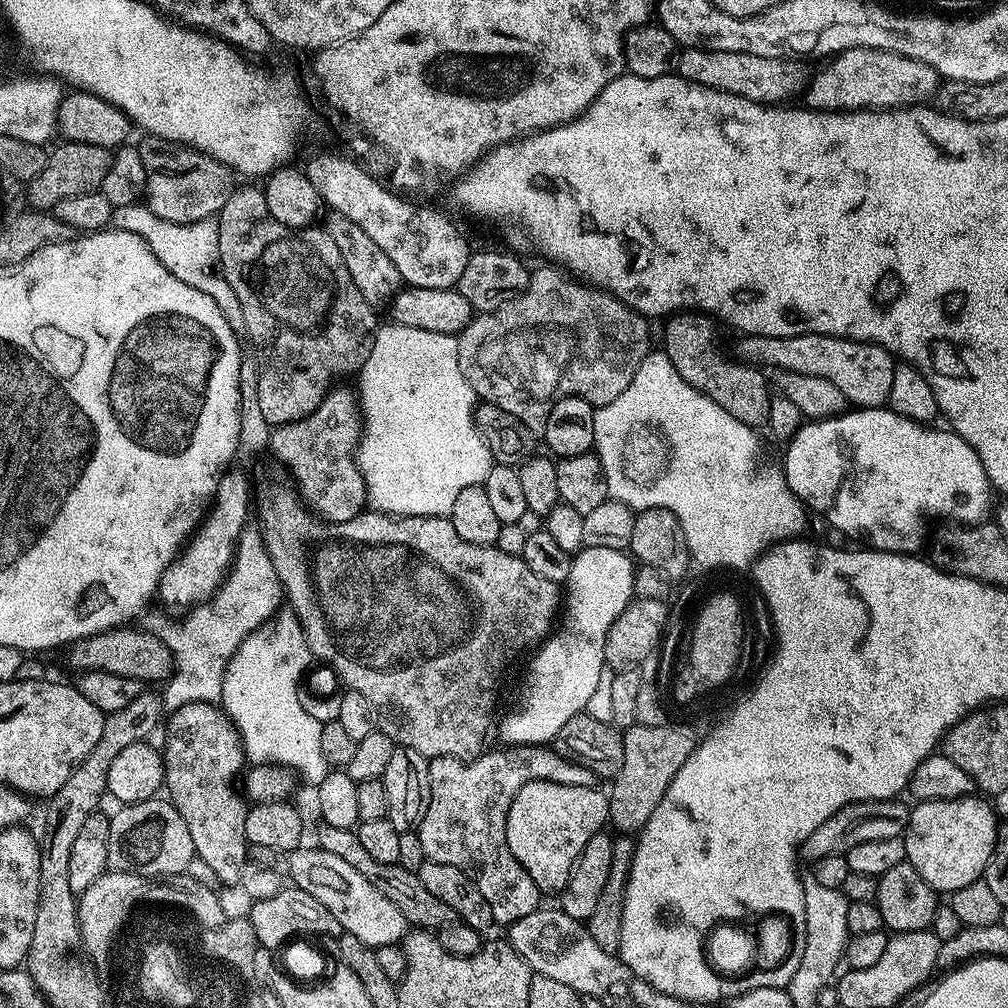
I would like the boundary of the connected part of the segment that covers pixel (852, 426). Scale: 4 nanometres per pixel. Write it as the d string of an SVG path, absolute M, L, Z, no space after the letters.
M887 406L882 408L856 408L855 410L845 411L839 416L831 416L829 420L805 422L801 424L796 435L787 441L788 453L785 454L784 460L782 459L784 476L788 479L790 490L794 490L796 497L804 501L813 513L815 513L814 511L821 512L838 531L845 532L848 536L865 536L872 543L869 545L873 549L882 552L916 554L921 551L919 548L924 544L924 535L928 532L928 520L934 519L935 516L953 516L956 519L953 521L957 525L975 526L989 519L990 509L993 507L994 489L991 482L986 478L986 470L982 470L982 462L978 462L978 454L974 454L974 450L958 433L951 430L943 432L940 428L932 427L936 426L919 424L917 420L902 418Z

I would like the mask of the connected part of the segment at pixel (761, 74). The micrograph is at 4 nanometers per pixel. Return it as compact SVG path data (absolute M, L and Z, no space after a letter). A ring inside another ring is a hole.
M685 48L679 53L675 71L692 84L701 84L714 90L750 98L759 104L783 105L791 96L805 91L810 83L810 72L795 59L757 58L755 54L726 54L718 50Z

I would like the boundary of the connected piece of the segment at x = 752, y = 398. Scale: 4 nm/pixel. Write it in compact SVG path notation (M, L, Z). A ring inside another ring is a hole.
M687 310L667 317L662 350L670 358L674 370L678 370L678 374L682 374L682 379L690 382L694 390L706 394L710 402L718 402L726 414L738 418L738 422L757 430L763 429L770 418L770 406L774 399L765 373L759 367L735 359L724 360L723 354L716 352L711 326L699 324L696 320L699 320L697 313Z

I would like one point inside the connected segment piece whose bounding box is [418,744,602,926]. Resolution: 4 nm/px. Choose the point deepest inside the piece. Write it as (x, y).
(465, 825)

